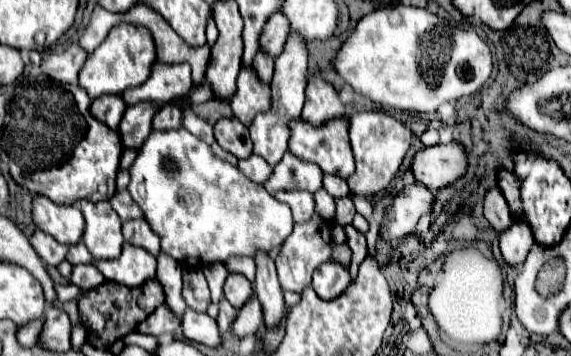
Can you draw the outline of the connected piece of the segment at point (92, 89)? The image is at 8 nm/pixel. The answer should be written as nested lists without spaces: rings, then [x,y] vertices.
[[[121,22],[113,26],[105,42],[93,54],[89,54],[87,62],[79,72],[79,86],[87,90],[91,100],[103,94],[123,94],[129,88],[141,86],[147,80],[151,66],[155,62],[157,62],[157,50],[151,32],[141,24],[135,26],[129,22]]]

